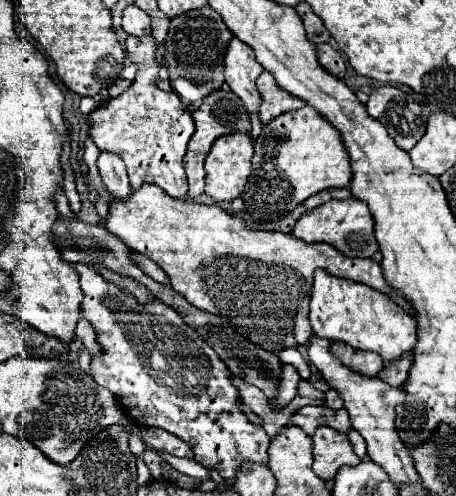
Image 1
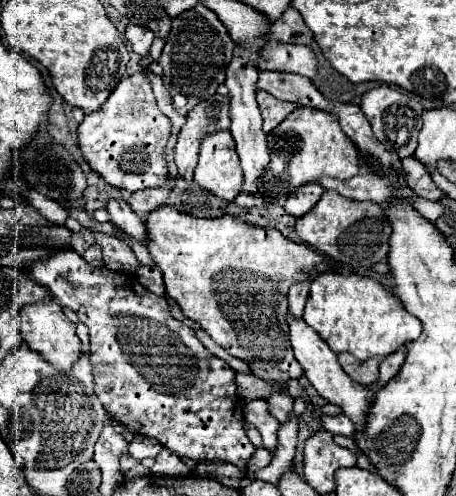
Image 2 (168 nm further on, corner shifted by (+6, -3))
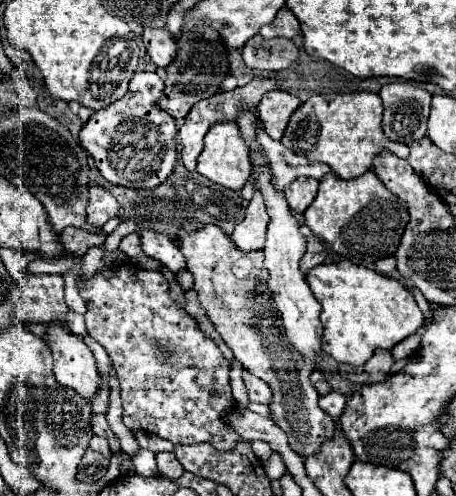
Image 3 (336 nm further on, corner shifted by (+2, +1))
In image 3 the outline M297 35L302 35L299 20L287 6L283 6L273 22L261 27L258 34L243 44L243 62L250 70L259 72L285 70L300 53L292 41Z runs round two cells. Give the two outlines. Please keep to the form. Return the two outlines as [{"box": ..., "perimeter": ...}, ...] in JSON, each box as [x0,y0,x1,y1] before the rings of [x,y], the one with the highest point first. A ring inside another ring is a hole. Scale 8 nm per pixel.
[{"box":[258,6,302,40],"perimeter":[[[287,6],[281,7],[273,22],[261,27],[258,34],[264,37],[264,39],[281,37],[289,40],[297,37],[297,35],[302,35],[299,20],[295,15],[292,15],[291,10]]]},{"box":[242,34,300,72],"perimeter":[[[260,34],[253,35],[242,48],[242,59],[246,67],[259,72],[285,70],[292,66],[300,53],[292,40],[281,37],[264,39]]]}]

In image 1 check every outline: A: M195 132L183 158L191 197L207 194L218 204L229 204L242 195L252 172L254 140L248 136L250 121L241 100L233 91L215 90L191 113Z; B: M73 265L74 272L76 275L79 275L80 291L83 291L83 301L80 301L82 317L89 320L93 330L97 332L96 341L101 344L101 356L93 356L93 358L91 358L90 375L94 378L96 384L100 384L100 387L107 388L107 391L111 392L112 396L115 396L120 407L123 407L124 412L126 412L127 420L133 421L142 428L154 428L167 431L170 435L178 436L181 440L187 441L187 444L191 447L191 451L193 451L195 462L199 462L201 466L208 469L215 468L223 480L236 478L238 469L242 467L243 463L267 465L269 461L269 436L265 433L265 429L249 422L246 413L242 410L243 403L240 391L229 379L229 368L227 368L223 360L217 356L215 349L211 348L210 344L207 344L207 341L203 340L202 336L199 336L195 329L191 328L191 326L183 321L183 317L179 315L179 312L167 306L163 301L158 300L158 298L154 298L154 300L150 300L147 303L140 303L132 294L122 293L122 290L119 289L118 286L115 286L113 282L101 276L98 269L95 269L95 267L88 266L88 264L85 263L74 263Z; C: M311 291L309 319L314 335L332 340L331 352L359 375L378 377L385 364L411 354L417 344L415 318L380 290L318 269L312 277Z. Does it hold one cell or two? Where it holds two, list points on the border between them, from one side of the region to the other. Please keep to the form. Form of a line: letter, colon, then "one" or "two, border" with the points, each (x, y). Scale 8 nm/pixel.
A: two, border (247, 133), (237, 130), (222, 134), (211, 145), (203, 163), (204, 192)
B: one
C: two, border (332, 341), (343, 341), (356, 349), (374, 352), (385, 363)

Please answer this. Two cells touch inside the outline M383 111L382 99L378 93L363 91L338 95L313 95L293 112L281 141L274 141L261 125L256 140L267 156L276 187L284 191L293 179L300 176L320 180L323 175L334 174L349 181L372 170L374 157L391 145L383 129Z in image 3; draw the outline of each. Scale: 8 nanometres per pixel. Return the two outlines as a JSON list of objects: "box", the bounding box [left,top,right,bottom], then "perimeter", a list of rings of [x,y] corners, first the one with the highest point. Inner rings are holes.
[{"box":[280,93,391,181],"perimeter":[[[378,93],[313,95],[293,112],[280,142],[296,154],[329,165],[332,174],[349,181],[372,170],[374,157],[391,145],[383,129],[383,111]]]},{"box":[256,125,332,191],"perimeter":[[[262,125],[256,140],[258,146],[264,150],[267,156],[273,182],[277,188],[280,188],[280,191],[284,191],[285,187],[292,183],[296,177],[305,176],[320,180],[323,175],[332,174],[329,165],[307,159],[285,147],[280,141],[274,141]]]}]

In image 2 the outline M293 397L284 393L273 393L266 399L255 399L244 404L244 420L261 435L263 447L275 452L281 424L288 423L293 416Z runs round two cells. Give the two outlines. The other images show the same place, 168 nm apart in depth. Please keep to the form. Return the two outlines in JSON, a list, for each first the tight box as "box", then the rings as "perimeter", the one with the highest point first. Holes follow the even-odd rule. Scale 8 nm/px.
[{"box":[266,393,293,424],"perimeter":[[[273,393],[266,397],[266,402],[270,403],[270,414],[274,415],[281,424],[288,423],[293,416],[293,397],[284,393]]]},{"box":[244,399,281,452],"perimeter":[[[255,399],[244,404],[244,420],[257,430],[261,435],[263,447],[275,452],[278,445],[278,431],[281,422],[270,414],[270,403],[266,399]]]}]

